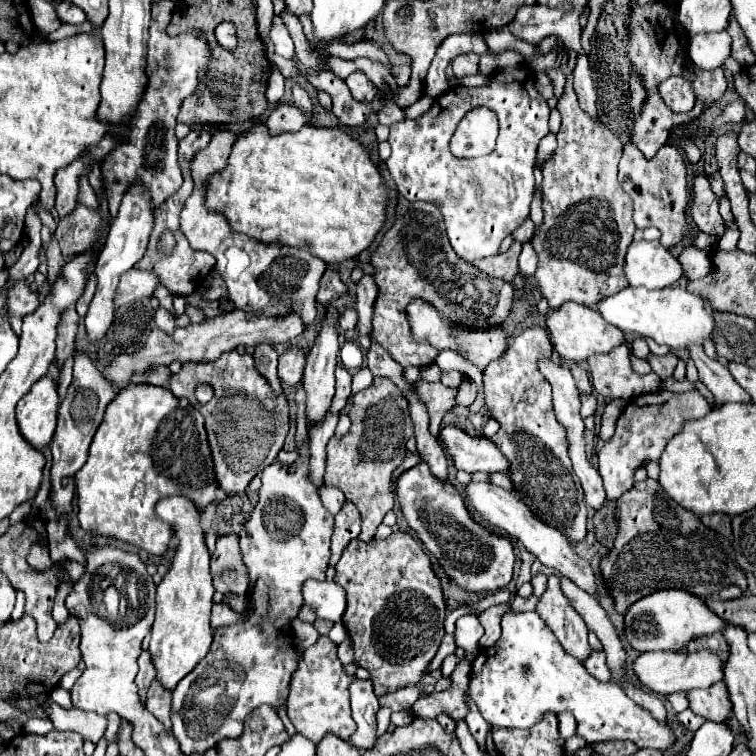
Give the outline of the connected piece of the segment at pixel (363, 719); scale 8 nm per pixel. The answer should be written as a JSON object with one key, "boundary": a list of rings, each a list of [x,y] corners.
{"boundary":[[[355,679],[349,685],[351,691],[351,711],[357,723],[357,731],[351,737],[351,743],[361,751],[373,747],[375,743],[375,715],[379,711],[379,697],[373,691],[371,679]]]}

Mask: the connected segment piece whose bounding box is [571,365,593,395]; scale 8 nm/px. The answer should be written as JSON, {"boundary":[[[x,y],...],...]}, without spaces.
{"boundary":[[[571,365],[571,373],[573,373],[573,377],[575,377],[575,383],[577,383],[579,391],[585,393],[585,395],[591,394],[593,388],[589,377],[587,377],[587,371],[585,371],[583,367],[579,367],[579,365]]]}

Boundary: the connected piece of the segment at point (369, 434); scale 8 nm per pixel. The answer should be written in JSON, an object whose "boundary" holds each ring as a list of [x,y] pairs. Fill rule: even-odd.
{"boundary":[[[375,377],[373,385],[359,391],[355,395],[353,407],[349,411],[351,419],[351,431],[343,439],[331,437],[327,443],[327,467],[325,467],[325,479],[323,483],[327,487],[337,487],[345,493],[345,501],[353,501],[353,505],[361,513],[361,541],[369,541],[375,535],[375,529],[379,527],[383,515],[393,507],[395,493],[393,493],[393,473],[399,469],[401,461],[405,461],[407,453],[407,441],[413,437],[413,419],[409,417],[409,401],[405,401],[405,395],[389,381],[387,377]]]}

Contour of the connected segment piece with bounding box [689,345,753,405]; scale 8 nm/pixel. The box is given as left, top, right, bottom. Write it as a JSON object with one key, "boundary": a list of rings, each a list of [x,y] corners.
{"boundary":[[[689,345],[689,355],[697,365],[699,379],[705,383],[705,387],[713,393],[715,403],[753,403],[749,395],[733,381],[733,375],[727,367],[723,367],[719,361],[705,355],[703,345]]]}

